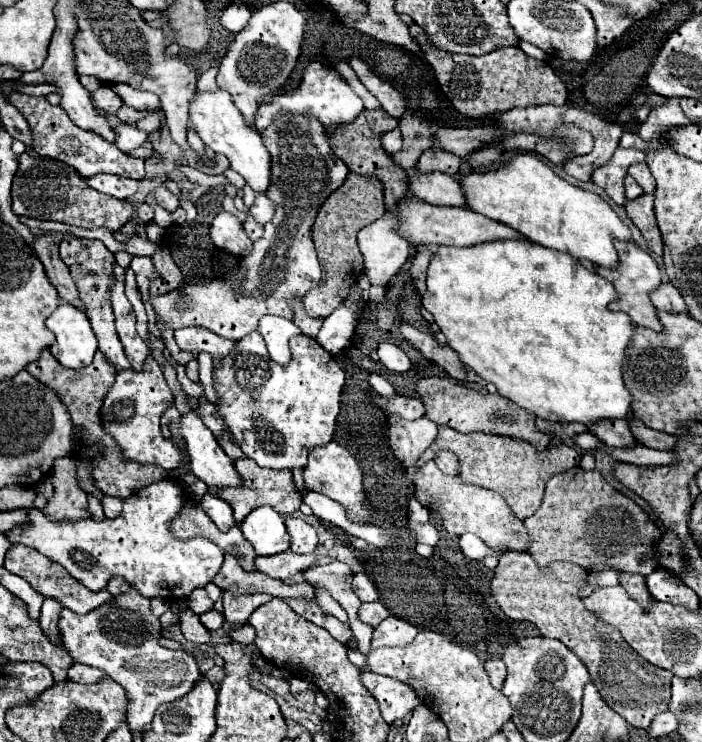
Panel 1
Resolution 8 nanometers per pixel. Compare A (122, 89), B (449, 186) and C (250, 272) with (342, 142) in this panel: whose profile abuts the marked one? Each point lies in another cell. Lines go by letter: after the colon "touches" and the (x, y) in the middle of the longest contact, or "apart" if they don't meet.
A: apart
B: touches (407, 183)
C: touches (333, 151)

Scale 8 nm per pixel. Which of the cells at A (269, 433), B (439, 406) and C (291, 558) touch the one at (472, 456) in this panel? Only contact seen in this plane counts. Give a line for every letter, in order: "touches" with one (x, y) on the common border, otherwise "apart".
A: apart
B: touches (497, 433)
C: apart

